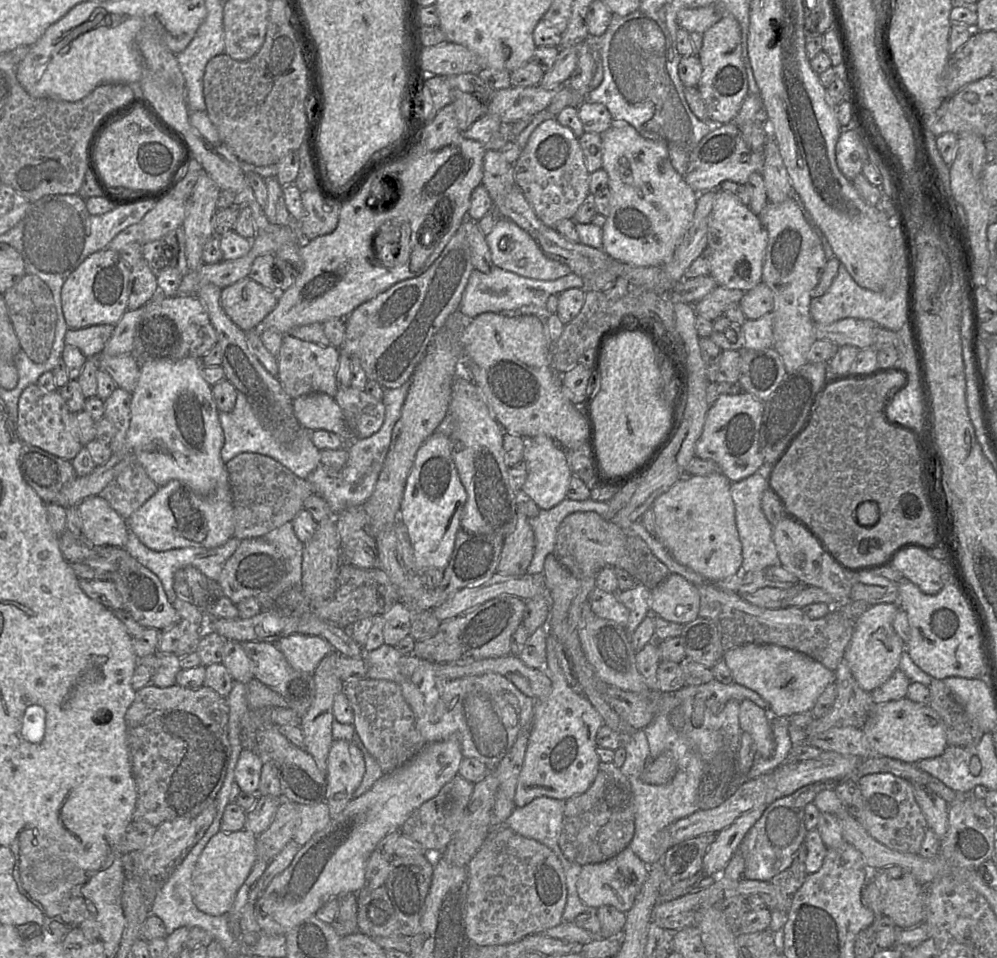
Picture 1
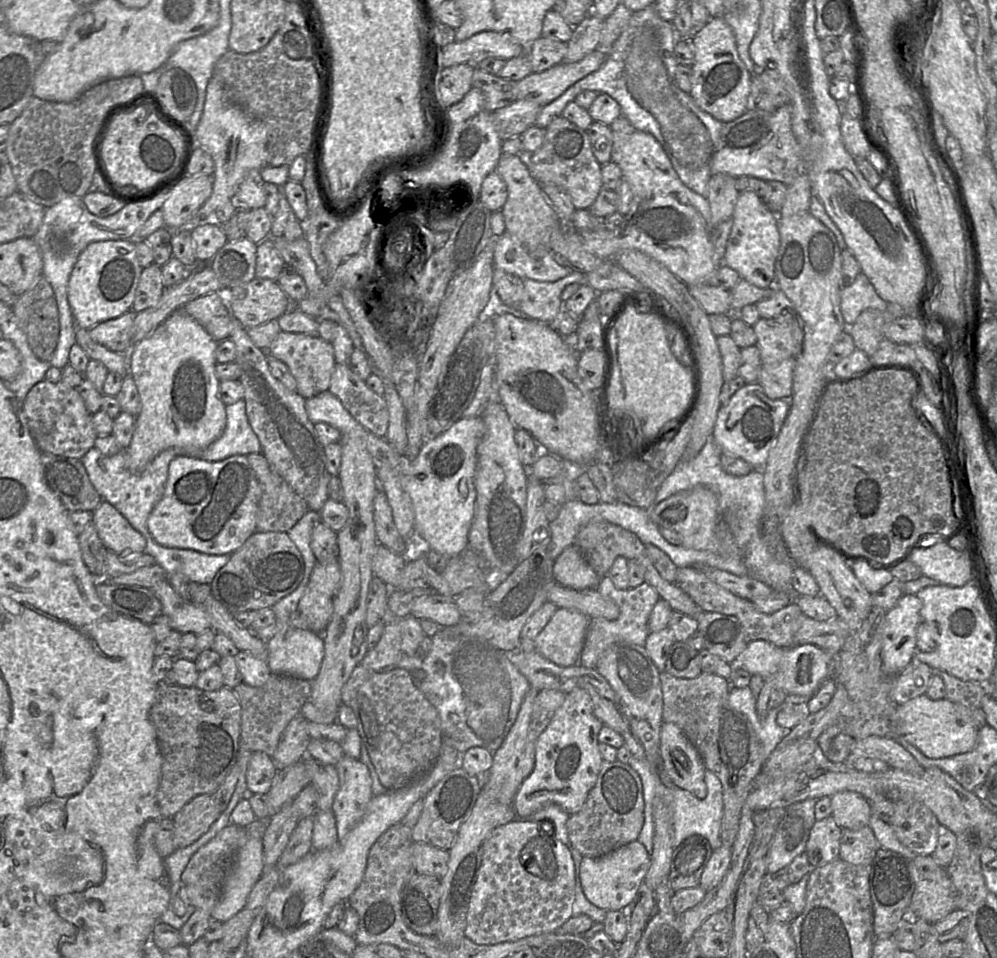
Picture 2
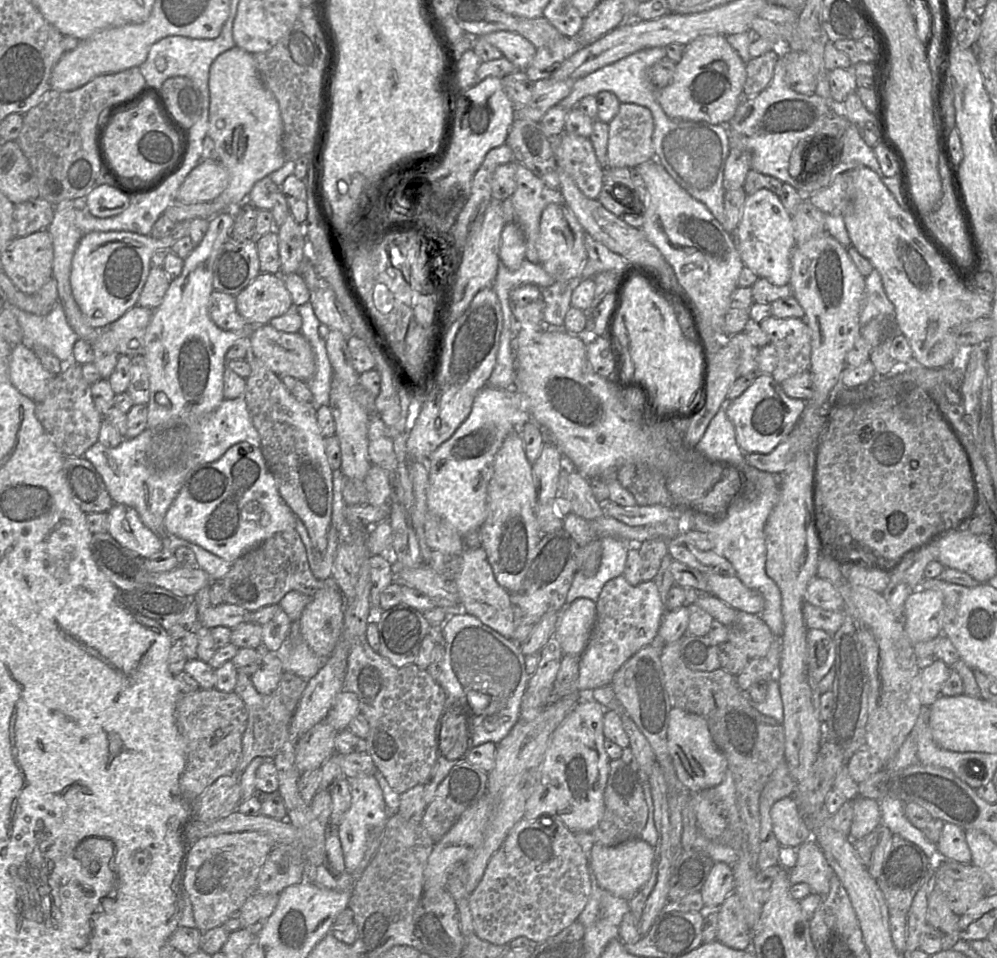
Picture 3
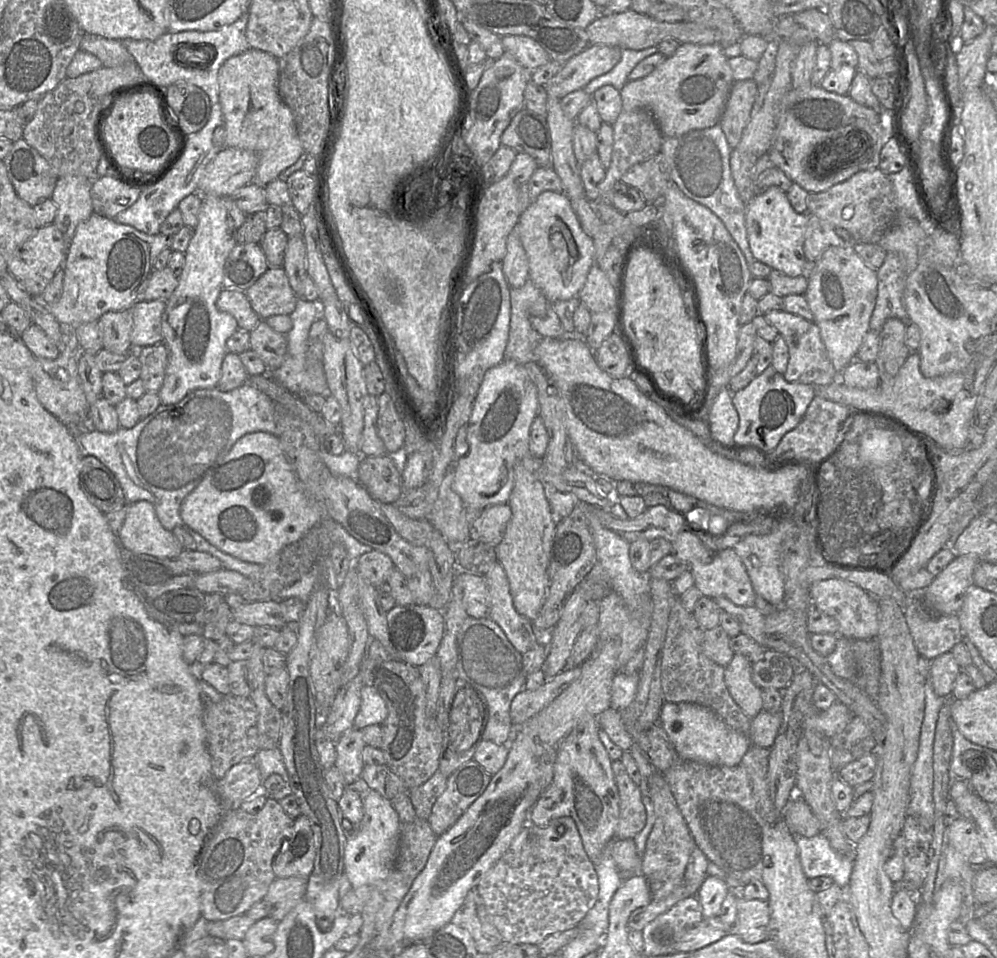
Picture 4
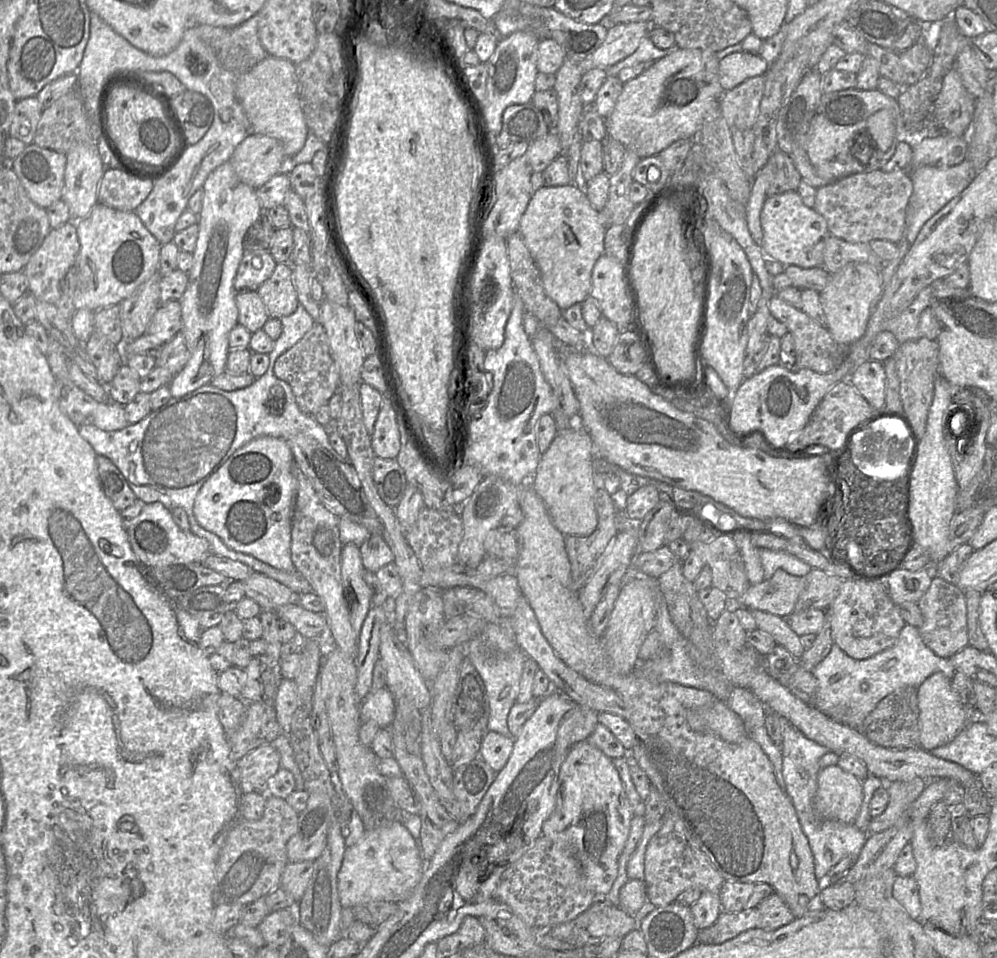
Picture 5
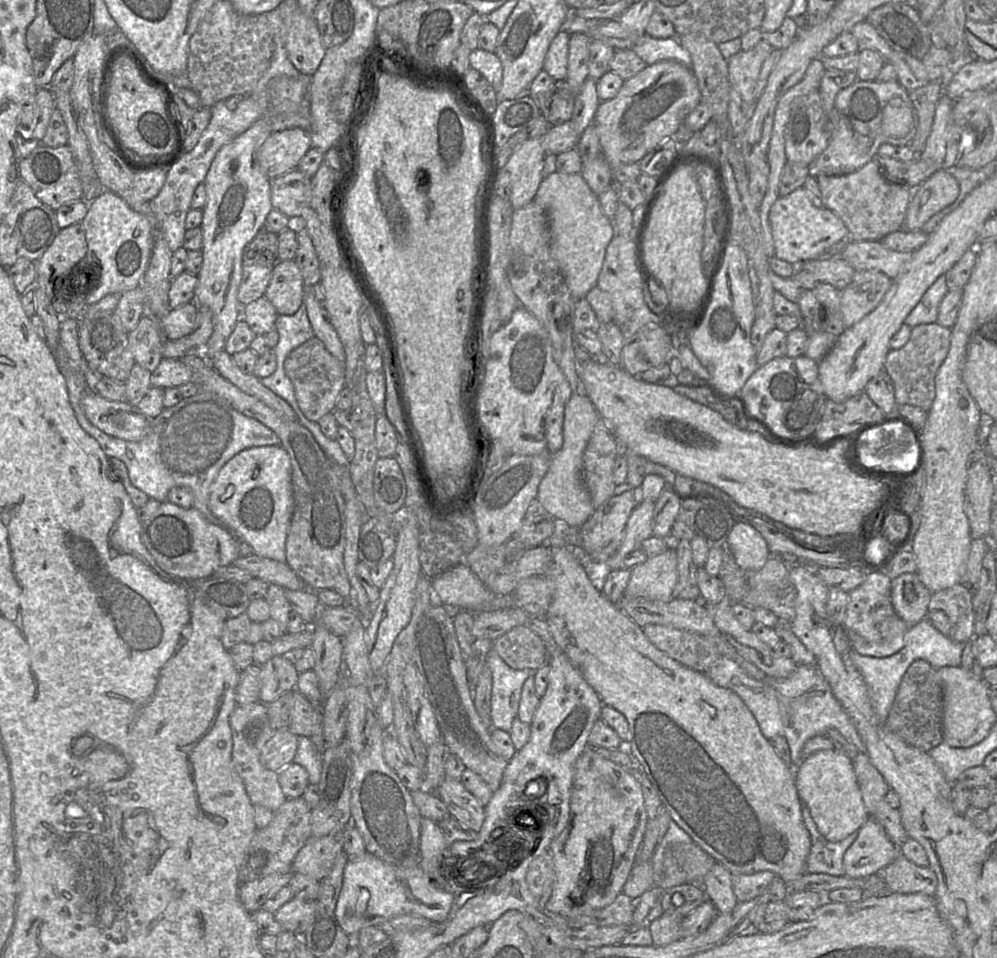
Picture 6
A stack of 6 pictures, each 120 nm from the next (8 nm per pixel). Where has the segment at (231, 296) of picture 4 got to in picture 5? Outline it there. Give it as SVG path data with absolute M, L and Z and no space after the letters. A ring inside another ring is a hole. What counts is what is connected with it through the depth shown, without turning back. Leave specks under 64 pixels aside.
M257 292L236 293L235 302L238 308L238 323L250 333L261 330L270 318Z

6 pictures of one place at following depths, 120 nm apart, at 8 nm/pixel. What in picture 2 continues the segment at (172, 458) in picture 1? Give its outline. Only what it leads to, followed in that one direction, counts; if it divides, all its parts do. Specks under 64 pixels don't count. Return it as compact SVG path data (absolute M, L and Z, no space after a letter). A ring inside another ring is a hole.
M183 308L174 311L146 338L133 345L129 352L129 372L138 389L141 410L126 451L126 467L142 471L159 453L174 448L186 456L197 456L223 433L226 425L225 405L220 398L216 376L215 352L218 343Z

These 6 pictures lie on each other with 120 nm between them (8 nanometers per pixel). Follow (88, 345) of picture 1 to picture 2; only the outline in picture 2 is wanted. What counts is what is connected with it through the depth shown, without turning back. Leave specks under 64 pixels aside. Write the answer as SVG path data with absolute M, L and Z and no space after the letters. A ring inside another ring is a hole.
M130 309L118 318L107 320L88 330L93 341L108 349L128 353L132 348L132 329L136 313Z

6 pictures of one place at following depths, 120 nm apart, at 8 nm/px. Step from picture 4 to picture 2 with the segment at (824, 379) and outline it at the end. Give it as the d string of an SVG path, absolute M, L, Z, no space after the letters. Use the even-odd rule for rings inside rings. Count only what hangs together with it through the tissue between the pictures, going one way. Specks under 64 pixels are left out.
M782 313L770 319L759 319L753 326L756 347L762 364L778 364L794 358L802 345L802 332L795 313Z

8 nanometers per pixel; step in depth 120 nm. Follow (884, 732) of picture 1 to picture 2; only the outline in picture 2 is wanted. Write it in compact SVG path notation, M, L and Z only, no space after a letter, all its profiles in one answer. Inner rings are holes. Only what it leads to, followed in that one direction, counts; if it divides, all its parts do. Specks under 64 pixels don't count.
M921 695L906 703L896 705L890 736L914 746L927 758L939 759L971 751L977 743L978 732L979 728L974 723L970 711L964 705L945 699L931 700L926 695Z

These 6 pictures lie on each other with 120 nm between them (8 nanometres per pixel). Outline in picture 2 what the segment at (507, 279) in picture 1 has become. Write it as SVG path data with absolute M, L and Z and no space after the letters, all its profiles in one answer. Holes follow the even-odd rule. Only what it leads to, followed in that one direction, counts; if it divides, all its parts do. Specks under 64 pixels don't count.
M571 271L567 276L554 282L540 282L523 279L523 295L517 309L530 319L540 322L552 321L563 309L560 299L563 289L572 283L585 283L586 275Z

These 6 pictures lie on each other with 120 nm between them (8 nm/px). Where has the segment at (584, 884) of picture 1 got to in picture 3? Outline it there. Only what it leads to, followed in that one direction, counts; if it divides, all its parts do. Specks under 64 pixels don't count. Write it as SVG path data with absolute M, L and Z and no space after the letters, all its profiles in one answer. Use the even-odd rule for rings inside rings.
M640 838L615 846L594 844L591 849L590 867L601 888L629 901L651 877L654 856L655 849Z

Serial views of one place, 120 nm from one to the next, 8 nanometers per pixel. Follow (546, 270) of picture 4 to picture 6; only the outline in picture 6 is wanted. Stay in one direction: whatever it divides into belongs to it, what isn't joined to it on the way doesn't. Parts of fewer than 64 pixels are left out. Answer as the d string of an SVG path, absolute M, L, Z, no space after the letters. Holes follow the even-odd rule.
M555 171L542 180L533 200L548 217L551 254L564 276L571 295L579 300L597 285L606 249L614 237L611 220L604 214L597 196L590 190L580 173L567 174Z

